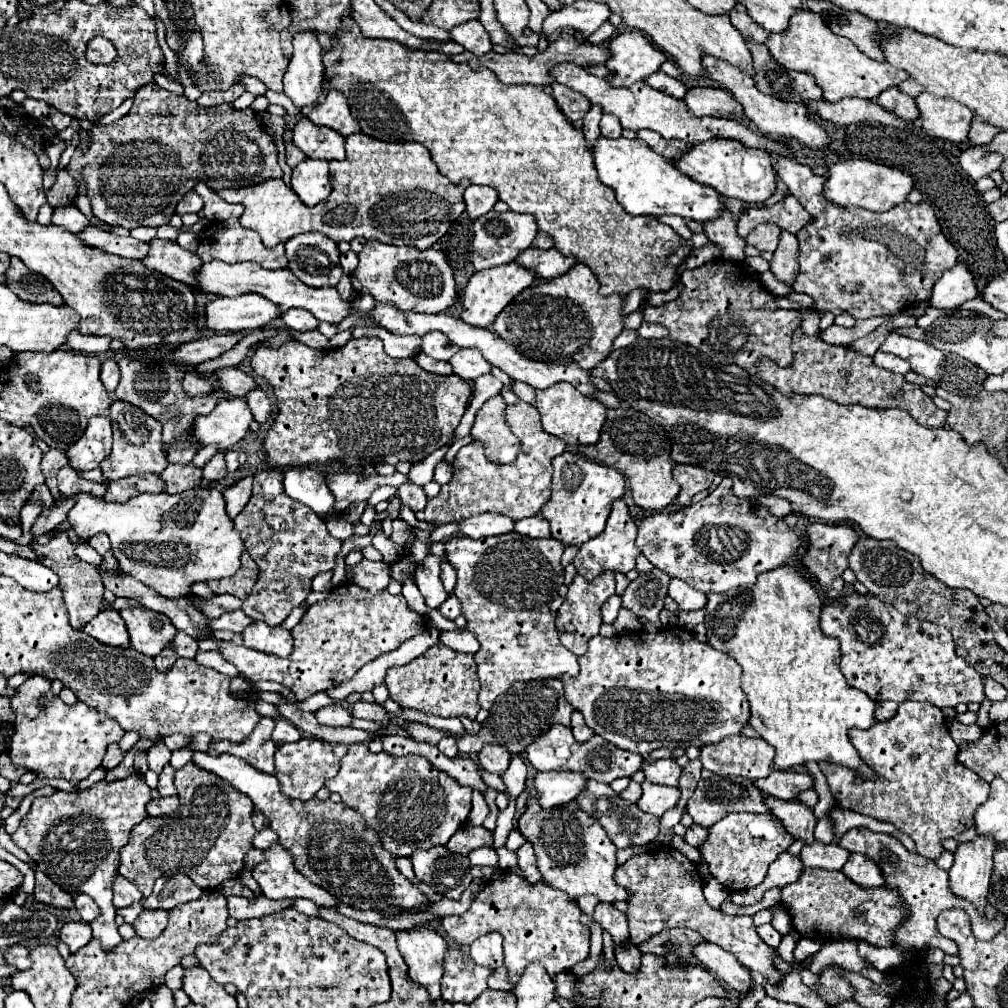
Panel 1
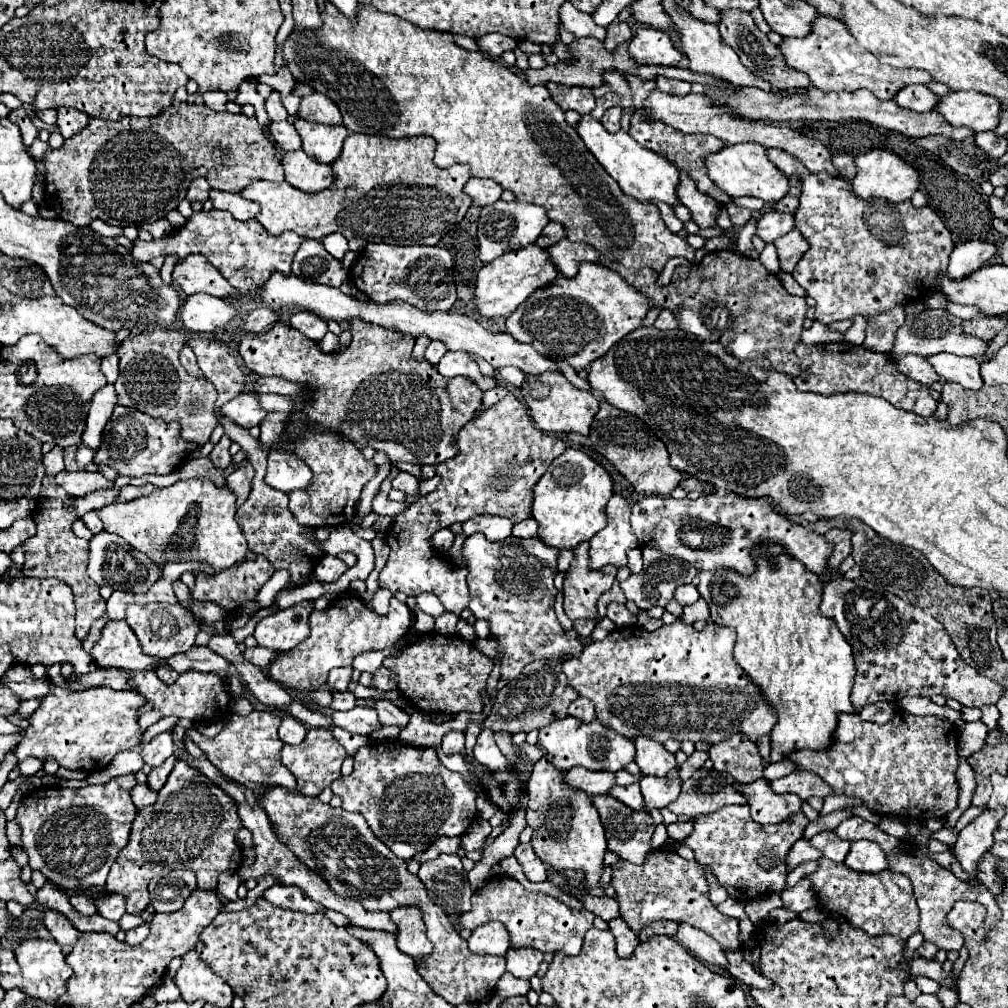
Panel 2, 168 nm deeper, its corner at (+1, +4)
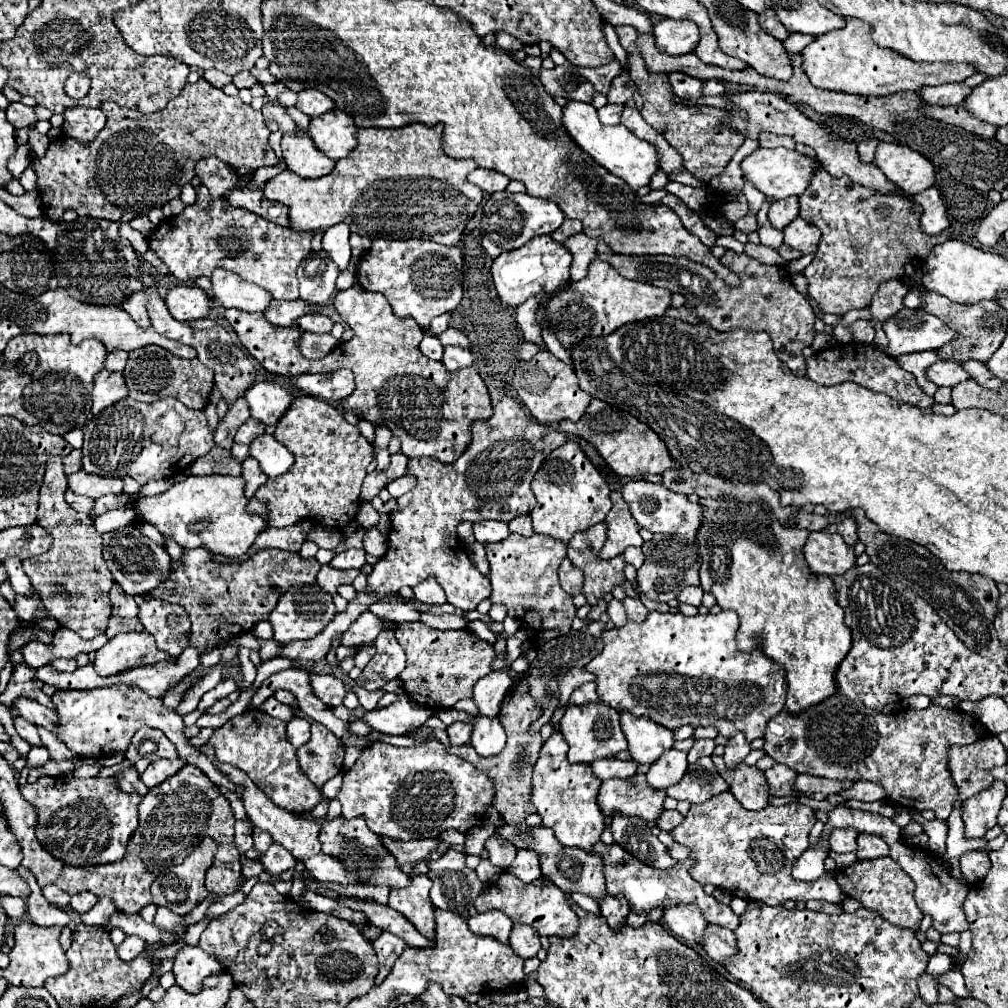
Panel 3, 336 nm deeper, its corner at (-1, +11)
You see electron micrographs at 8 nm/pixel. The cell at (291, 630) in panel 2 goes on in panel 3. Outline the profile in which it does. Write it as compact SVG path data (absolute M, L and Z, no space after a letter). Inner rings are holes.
M317 583L311 585L295 585L291 587L277 603L275 611L269 617L269 623L273 625L273 639L279 643L297 641L297 639L313 639L317 633L321 633L329 621L333 621L337 609L333 605L333 597L323 591Z

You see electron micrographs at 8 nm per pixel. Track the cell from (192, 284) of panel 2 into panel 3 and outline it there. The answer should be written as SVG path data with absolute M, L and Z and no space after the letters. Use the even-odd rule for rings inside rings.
M215 269L211 283L213 283L215 299L223 307L235 307L249 313L253 311L263 313L267 309L267 303L273 299L271 293L267 293L267 289L243 281L239 275L225 269Z

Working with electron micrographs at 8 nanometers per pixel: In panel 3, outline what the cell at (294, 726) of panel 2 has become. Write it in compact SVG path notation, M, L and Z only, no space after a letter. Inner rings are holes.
M295 717L293 721L287 723L287 739L291 741L293 747L301 747L309 741L309 721L303 717Z

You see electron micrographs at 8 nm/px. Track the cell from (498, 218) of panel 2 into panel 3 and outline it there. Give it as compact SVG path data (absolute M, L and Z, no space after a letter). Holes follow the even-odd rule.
M499 191L493 193L491 199L483 207L483 219L481 219L481 245L489 257L499 257L503 251L513 251L525 245L531 237L553 233L561 227L565 221L565 215L557 209L557 205L549 199L535 199L529 193L509 193Z

